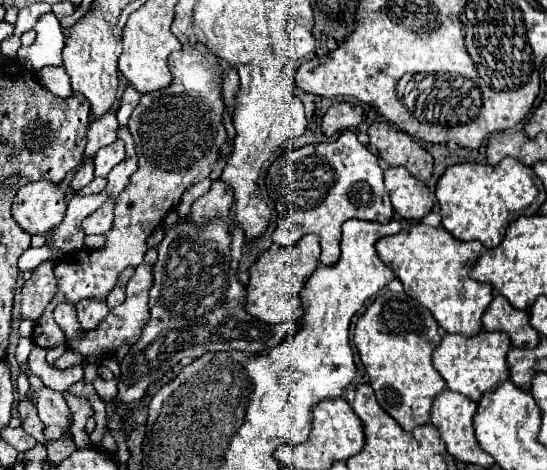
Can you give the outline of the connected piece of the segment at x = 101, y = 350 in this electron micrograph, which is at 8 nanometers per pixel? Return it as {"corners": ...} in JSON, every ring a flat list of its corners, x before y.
{"corners":[[143,263,143,265,139,265,135,269,135,275,127,283,127,291,125,291,127,299,125,299,125,303,121,303,113,311,109,311,107,319,95,331,89,331,87,337,83,335,83,331,79,331,79,321,77,321,75,307,71,307,69,303,61,303,55,309,55,321,65,331,67,343,71,345,73,351,85,355,85,359,89,359,89,361,101,361,101,357,107,357,109,353,115,353,121,343,131,341,131,345,133,345,133,343,139,341,141,329,145,327,145,323,149,319,149,289,151,289,151,285,153,285,153,265]]}

